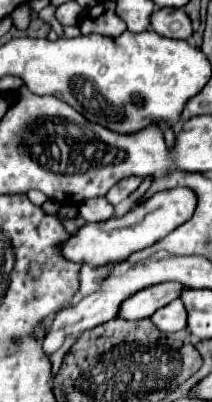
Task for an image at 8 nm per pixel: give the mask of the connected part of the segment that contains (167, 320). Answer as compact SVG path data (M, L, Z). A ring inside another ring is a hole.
M180 299L172 301L172 305L164 307L164 309L158 309L154 315L152 315L152 321L156 327L160 327L162 331L182 331L186 329L188 325L188 313L186 313L186 307Z

